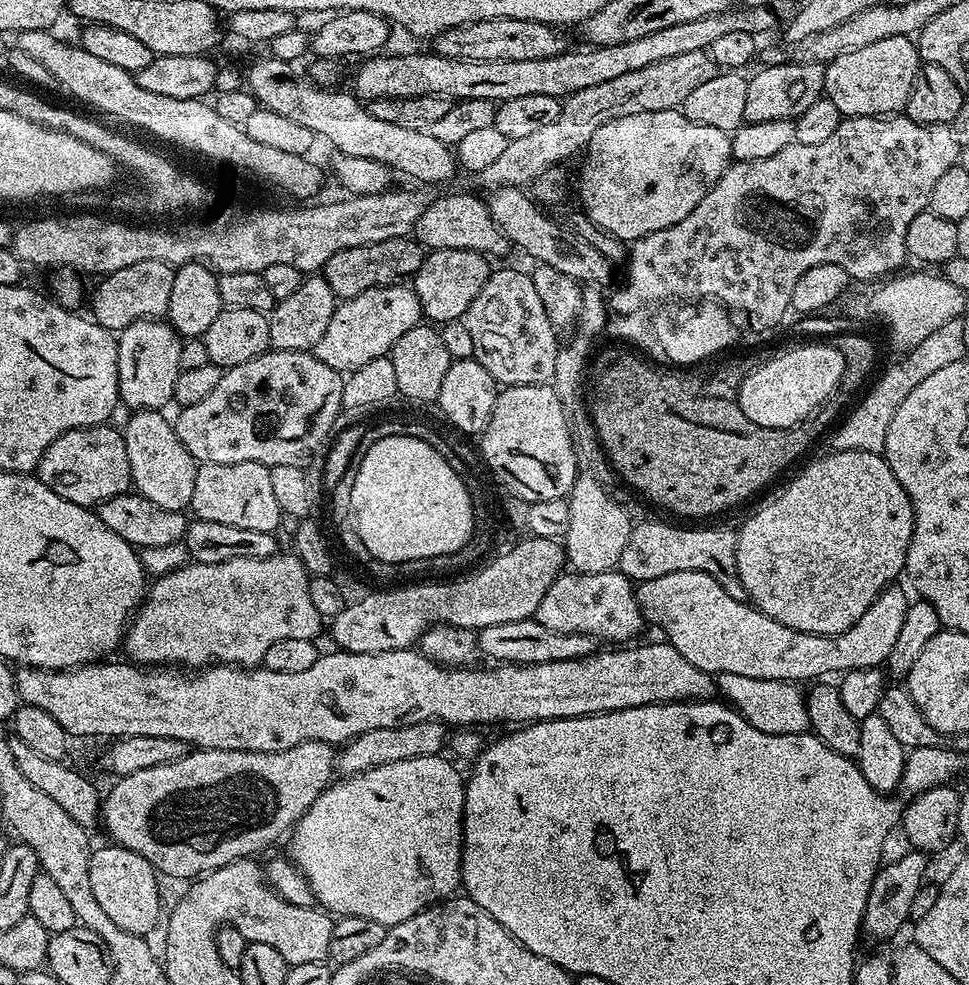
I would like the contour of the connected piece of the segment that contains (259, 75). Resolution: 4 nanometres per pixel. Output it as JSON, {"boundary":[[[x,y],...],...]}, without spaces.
{"boundary":[[[256,60],[243,69],[243,83],[251,92],[257,105],[306,126],[316,137],[328,138],[337,153],[353,158],[366,158],[382,163],[393,173],[401,172],[420,184],[444,184],[455,172],[458,165],[449,145],[438,142],[428,130],[410,130],[408,126],[398,126],[394,122],[382,122],[374,118],[370,110],[352,95],[351,91],[332,92],[331,87],[317,86],[304,80],[292,80],[293,65],[287,60]]]}

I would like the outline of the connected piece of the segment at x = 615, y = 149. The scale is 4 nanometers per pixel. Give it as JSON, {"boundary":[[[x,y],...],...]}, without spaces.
{"boundary":[[[671,108],[670,110],[654,110],[653,112],[643,112],[642,114],[626,114],[622,118],[614,118],[598,130],[594,130],[594,138],[590,138],[587,148],[582,153],[584,165],[580,168],[580,204],[584,207],[584,212],[601,228],[604,232],[609,232],[609,237],[625,242],[631,242],[642,238],[646,234],[654,234],[654,230],[666,230],[666,226],[674,226],[706,198],[706,194],[716,185],[718,178],[727,170],[728,165],[733,163],[732,158],[732,137],[729,133],[718,130],[718,126],[704,126],[698,122],[690,122],[683,111]]]}

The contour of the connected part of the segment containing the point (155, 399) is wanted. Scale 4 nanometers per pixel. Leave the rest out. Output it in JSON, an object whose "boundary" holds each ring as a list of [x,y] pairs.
{"boundary":[[[164,318],[139,320],[130,322],[118,333],[118,390],[120,391],[120,404],[128,407],[128,410],[142,408],[163,409],[167,400],[174,397],[174,386],[181,374],[182,346],[184,340],[174,331],[172,325]]]}

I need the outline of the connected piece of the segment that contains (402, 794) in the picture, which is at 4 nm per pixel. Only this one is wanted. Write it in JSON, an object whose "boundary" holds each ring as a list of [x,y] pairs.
{"boundary":[[[415,756],[406,758],[402,762],[386,762],[382,766],[374,766],[365,772],[356,772],[352,776],[344,776],[335,782],[329,783],[324,792],[318,794],[316,800],[308,807],[302,819],[296,821],[291,829],[288,840],[288,852],[293,864],[300,869],[300,873],[310,882],[310,890],[314,890],[316,904],[323,911],[333,917],[353,916],[354,918],[370,918],[370,922],[378,922],[385,926],[406,922],[423,908],[451,897],[461,887],[460,859],[464,845],[464,785],[465,777],[451,764],[439,756]]]}

